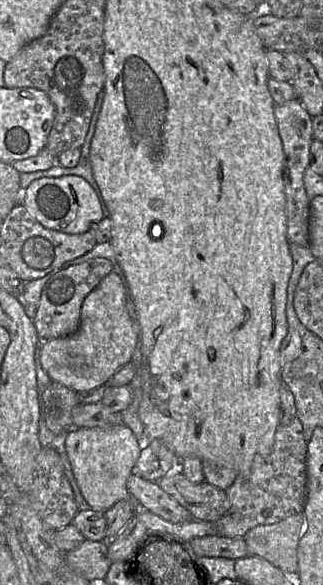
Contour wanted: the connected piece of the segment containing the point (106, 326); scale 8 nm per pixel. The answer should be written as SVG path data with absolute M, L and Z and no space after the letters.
M112 271L85 298L79 327L72 335L41 341L41 366L52 381L77 393L108 385L113 375L131 361L139 344L120 275Z

